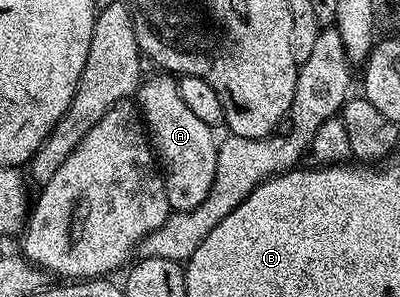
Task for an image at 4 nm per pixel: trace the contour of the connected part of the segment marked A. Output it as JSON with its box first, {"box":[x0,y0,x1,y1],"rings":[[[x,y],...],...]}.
{"box":[137,73,217,211],"rings":[[[156,73],[156,78],[144,77],[137,91],[137,105],[143,119],[143,125],[149,135],[151,149],[161,167],[165,192],[169,196],[172,211],[192,210],[197,208],[209,196],[209,188],[213,188],[213,176],[217,172],[217,137],[216,131],[207,126],[181,100],[178,81],[170,73]]]}

